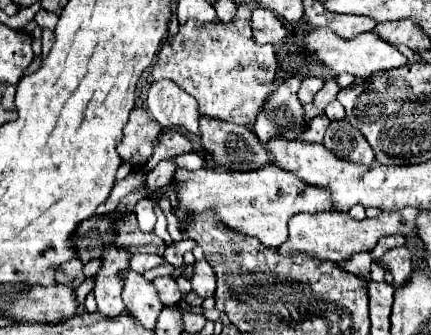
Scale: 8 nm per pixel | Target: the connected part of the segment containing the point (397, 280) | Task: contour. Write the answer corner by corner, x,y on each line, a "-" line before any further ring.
406,246
394,248
388,254
384,254
382,258
384,268
388,268
394,276
394,288
402,288
410,276
412,276
412,264
410,264
410,250

